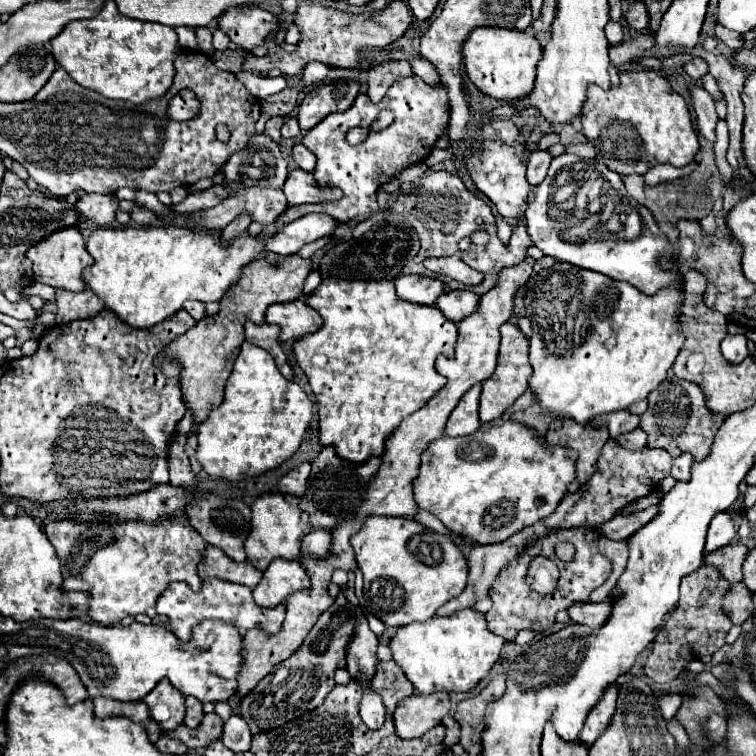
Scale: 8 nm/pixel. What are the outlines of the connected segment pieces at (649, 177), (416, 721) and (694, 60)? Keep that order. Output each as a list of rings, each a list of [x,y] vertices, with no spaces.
[[[697,161],[681,167],[681,169],[675,169],[671,165],[657,165],[653,169],[649,169],[645,173],[645,183],[647,185],[659,185],[663,181],[669,181],[669,179],[677,179],[677,177],[683,177],[683,175],[689,175],[693,169],[697,167]]]
[[[433,693],[433,697],[413,695],[401,701],[393,713],[395,733],[401,739],[417,739],[437,727],[449,711],[449,693]]]
[[[691,57],[691,59],[683,65],[683,69],[685,69],[685,73],[687,73],[689,77],[693,77],[695,81],[699,81],[699,79],[707,73],[707,63],[705,63],[701,57]]]

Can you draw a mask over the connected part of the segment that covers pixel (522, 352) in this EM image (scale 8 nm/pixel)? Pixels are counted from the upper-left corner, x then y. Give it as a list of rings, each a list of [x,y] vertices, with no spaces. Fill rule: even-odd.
[[[513,323],[501,325],[501,347],[499,347],[499,357],[497,357],[497,369],[483,383],[483,389],[481,389],[481,399],[479,399],[481,423],[489,423],[489,421],[495,421],[497,417],[501,417],[515,403],[515,399],[527,391],[531,373],[533,371],[529,365],[529,341],[527,341],[527,337]]]

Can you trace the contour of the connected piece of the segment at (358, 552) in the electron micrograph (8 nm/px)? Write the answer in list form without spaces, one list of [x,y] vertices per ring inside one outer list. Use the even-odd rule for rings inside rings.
[[[371,515],[365,519],[365,525],[351,537],[351,545],[355,551],[355,559],[365,579],[365,611],[381,619],[387,627],[403,627],[413,621],[427,621],[435,615],[435,611],[447,603],[449,599],[463,593],[467,585],[467,559],[461,549],[447,537],[439,535],[415,519],[405,517],[387,517],[387,515]]]

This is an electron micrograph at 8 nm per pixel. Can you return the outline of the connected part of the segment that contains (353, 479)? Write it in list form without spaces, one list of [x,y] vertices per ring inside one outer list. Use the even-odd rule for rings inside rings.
[[[323,447],[317,459],[311,463],[311,477],[309,477],[309,487],[305,497],[301,499],[301,511],[309,513],[313,529],[333,529],[341,521],[347,521],[353,517],[353,513],[359,509],[361,501],[365,501],[365,487],[367,481],[377,473],[381,465],[381,459],[371,457],[367,463],[361,465],[351,465],[349,461],[341,461],[333,447]],[[315,485],[319,485],[315,489]]]

